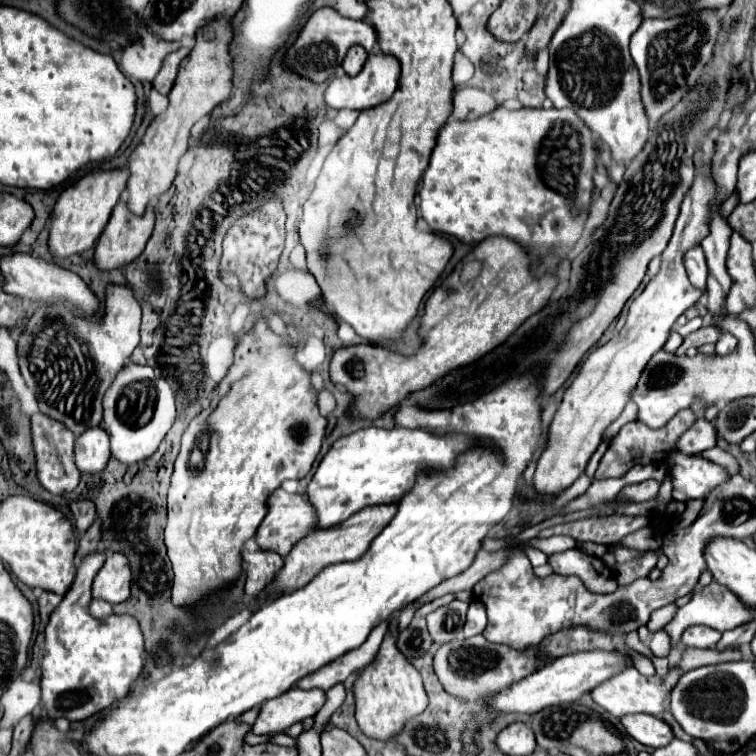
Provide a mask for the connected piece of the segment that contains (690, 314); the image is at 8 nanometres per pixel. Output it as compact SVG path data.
M696 303L696 305L692 305L684 315L680 315L678 317L678 325L684 325L686 321L690 321L690 319L694 319L694 317L704 317L708 313L708 309L702 305L702 303Z

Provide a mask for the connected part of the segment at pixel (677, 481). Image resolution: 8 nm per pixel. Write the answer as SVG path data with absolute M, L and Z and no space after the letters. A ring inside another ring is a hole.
M674 453L670 457L670 479L674 485L672 497L676 501L704 499L710 491L728 481L728 471L700 455Z

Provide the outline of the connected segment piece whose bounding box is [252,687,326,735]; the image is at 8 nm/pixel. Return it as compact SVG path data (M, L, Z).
M292 687L292 691L286 691L276 699L268 699L268 703L262 703L260 715L252 725L252 733L266 735L266 733L284 731L298 721L314 717L324 707L324 703L326 703L326 693L322 689L304 691Z

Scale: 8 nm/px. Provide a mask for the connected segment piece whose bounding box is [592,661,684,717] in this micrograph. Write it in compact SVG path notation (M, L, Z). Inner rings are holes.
M628 661L628 667L620 675L616 675L616 677L604 681L602 685L598 685L596 689L592 689L592 699L614 717L624 717L624 715L634 715L634 713L648 713L654 717L662 717L662 713L666 711L670 691L674 689L674 685L682 677L682 673L684 671L680 667L672 667L666 677L658 677L658 675L644 677Z

